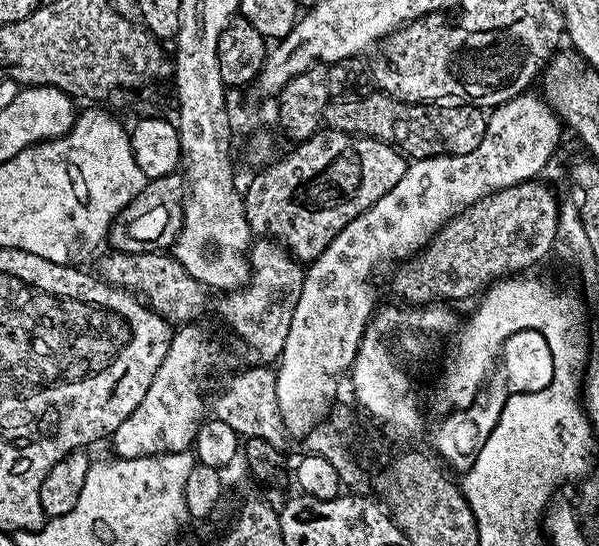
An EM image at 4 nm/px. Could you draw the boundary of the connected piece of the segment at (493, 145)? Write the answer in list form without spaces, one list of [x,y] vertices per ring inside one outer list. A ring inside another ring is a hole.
[[[545,102],[538,105],[502,104],[487,116],[484,137],[470,153],[437,155],[416,159],[406,166],[403,177],[384,195],[348,223],[325,247],[324,253],[313,260],[302,278],[300,300],[292,313],[287,340],[276,367],[278,409],[291,440],[303,440],[316,424],[326,418],[333,407],[338,391],[338,377],[349,372],[355,361],[359,343],[377,308],[376,291],[368,281],[380,263],[392,257],[401,260],[421,250],[434,238],[435,231],[454,219],[464,207],[481,202],[482,198],[501,188],[525,183],[537,175],[555,153],[564,127],[561,119]]]

